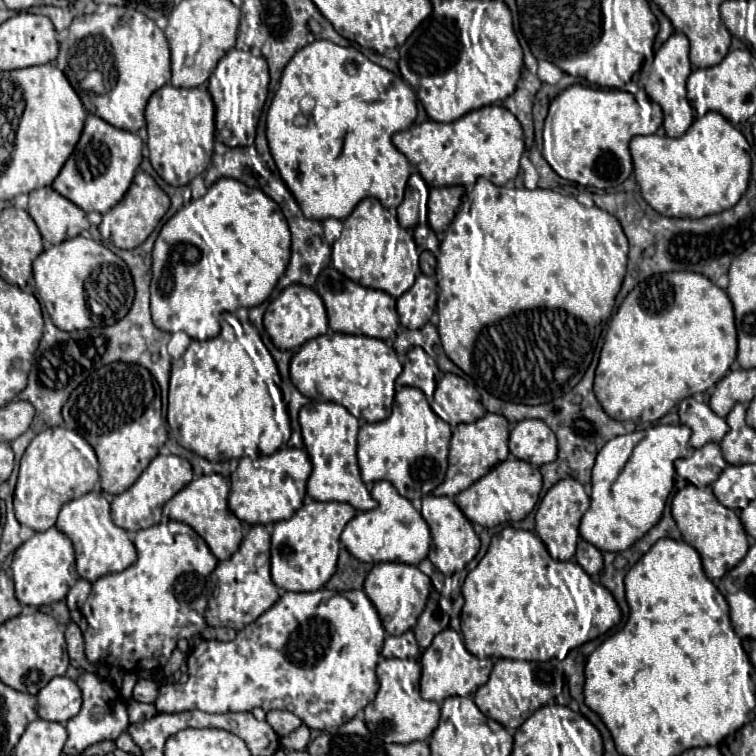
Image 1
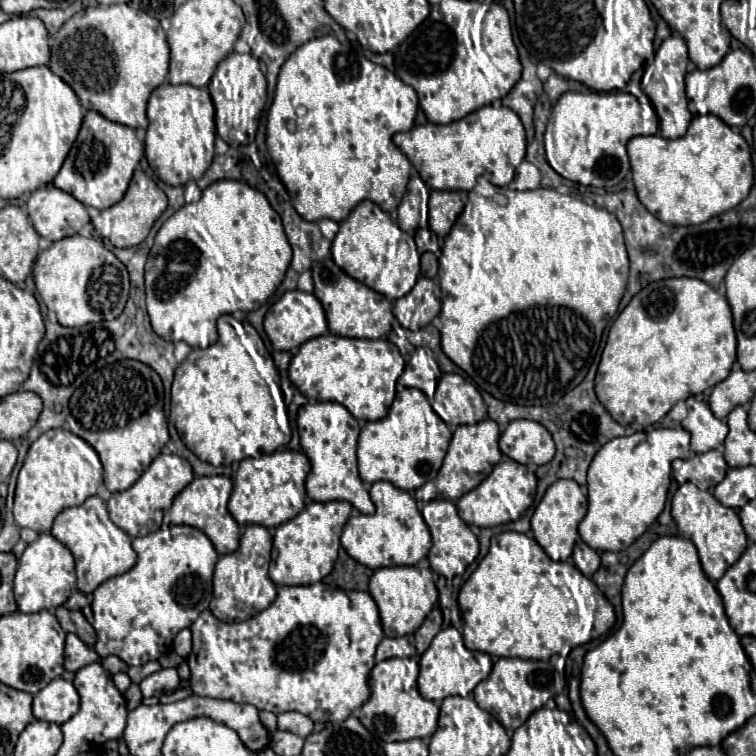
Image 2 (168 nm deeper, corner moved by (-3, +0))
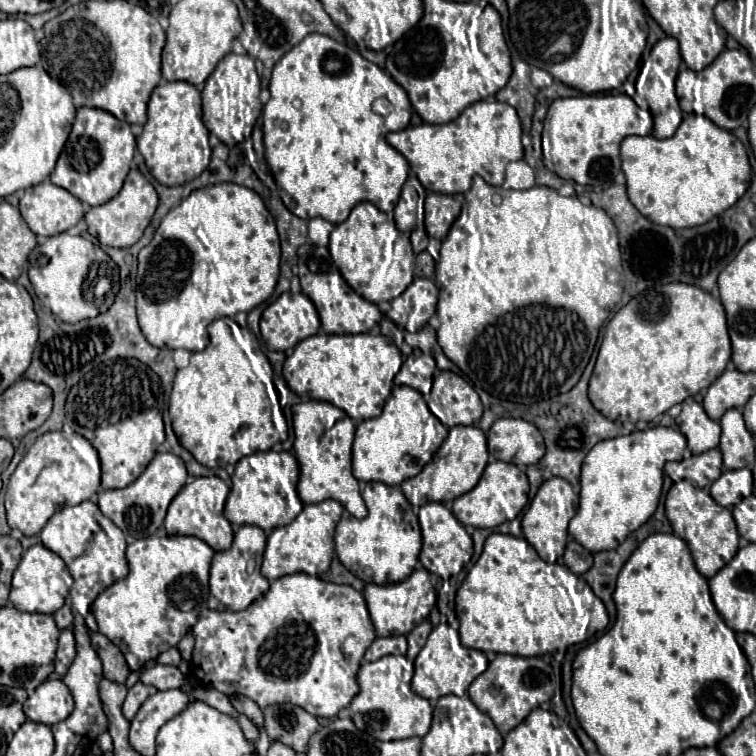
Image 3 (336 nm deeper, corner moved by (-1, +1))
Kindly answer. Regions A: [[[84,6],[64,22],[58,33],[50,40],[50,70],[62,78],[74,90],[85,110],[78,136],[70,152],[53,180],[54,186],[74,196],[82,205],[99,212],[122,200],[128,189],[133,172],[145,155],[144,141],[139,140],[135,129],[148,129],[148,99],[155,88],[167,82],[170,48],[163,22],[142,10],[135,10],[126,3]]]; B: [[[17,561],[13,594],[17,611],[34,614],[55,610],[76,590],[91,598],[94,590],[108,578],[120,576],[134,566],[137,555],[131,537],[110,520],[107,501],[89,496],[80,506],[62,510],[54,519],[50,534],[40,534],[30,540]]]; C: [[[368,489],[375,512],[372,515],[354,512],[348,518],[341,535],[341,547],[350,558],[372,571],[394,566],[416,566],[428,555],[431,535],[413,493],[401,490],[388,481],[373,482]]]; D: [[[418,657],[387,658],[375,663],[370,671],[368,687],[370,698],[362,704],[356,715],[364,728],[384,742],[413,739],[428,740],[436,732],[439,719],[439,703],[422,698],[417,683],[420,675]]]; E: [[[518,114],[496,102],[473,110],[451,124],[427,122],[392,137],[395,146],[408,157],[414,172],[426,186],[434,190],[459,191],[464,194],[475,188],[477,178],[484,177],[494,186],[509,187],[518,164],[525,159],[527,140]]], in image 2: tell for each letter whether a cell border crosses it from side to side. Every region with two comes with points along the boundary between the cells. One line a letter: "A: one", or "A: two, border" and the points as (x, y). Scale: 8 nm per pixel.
A: two, border (85, 111), (93, 109), (103, 117), (129, 125), (134, 129)
B: two, border (49, 534), (53, 535), (73, 557), (76, 589)
C: one
D: one
E: one

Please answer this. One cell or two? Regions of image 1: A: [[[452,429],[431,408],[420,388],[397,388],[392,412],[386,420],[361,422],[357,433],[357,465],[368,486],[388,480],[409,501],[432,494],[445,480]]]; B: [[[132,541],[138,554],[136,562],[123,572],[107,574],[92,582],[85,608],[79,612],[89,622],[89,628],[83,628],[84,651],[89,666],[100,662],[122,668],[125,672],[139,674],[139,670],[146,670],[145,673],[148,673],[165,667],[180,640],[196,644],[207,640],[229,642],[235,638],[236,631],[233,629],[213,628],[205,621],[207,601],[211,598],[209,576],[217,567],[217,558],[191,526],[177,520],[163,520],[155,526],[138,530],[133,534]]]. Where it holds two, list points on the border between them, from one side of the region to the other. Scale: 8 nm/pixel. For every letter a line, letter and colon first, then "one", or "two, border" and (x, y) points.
A: one
B: one

